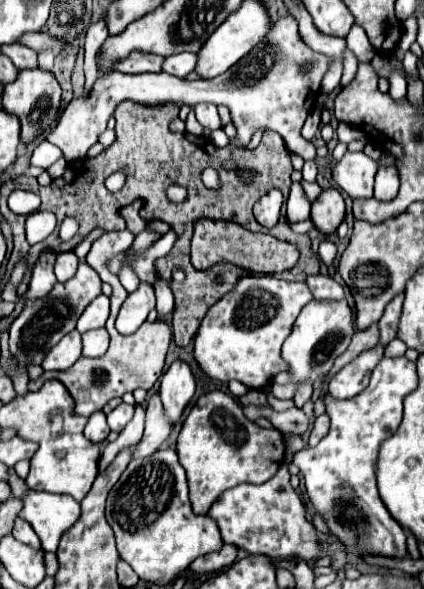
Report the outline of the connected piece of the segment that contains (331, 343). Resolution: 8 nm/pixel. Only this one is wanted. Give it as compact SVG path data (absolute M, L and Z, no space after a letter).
M342 299L342 301L310 301L298 315L298 319L292 327L292 333L288 335L288 339L282 345L282 359L288 367L290 381L286 385L272 385L274 397L294 399L294 395L302 383L314 385L320 377L324 377L332 369L334 359L346 351L352 335L354 335L354 317L352 317L352 309L348 307L346 299Z

